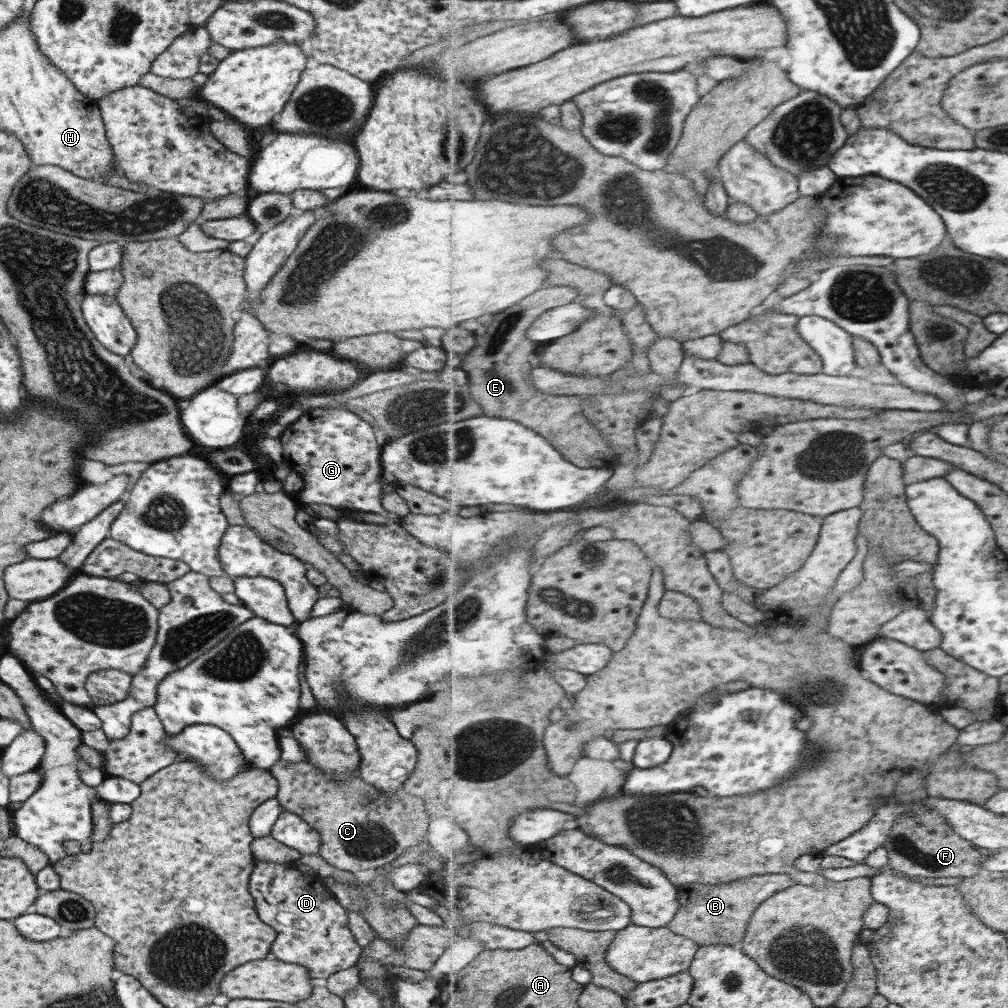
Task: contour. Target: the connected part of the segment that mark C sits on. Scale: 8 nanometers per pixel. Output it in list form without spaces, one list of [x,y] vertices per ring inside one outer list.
[[[279,760],[268,772],[277,782],[276,799],[282,806],[282,810],[295,814],[311,826],[312,830],[319,833],[320,845],[317,854],[336,869],[353,873],[356,869],[367,870],[367,868],[385,866],[406,848],[419,844],[427,831],[437,831],[434,823],[427,816],[422,798],[407,794],[402,786],[397,788],[393,794],[381,794],[373,786],[365,784],[358,775],[345,784],[335,782],[331,776],[325,776],[319,768],[305,761],[293,764]]]

